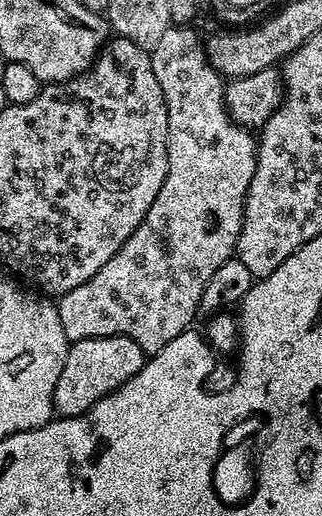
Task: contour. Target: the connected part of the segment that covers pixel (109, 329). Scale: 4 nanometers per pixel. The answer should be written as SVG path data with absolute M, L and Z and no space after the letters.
M171 25L167 29L167 33L163 33L162 39L149 51L151 69L155 69L155 77L159 77L159 89L163 89L163 97L167 101L167 177L163 177L163 189L159 189L159 197L155 197L155 201L151 201L151 209L147 209L147 217L143 217L139 229L135 229L135 233L131 233L131 237L127 237L127 241L119 249L119 253L115 253L115 257L111 257L111 261L107 261L107 265L103 265L103 269L99 269L99 273L95 273L95 277L91 277L91 281L83 281L83 285L71 289L71 293L62 295L56 300L55 306L59 313L59 321L63 321L63 333L70 343L78 343L91 337L122 335L131 337L131 341L138 343L144 349L146 356L159 353L159 349L163 349L163 345L175 341L175 337L179 337L179 333L190 330L194 326L193 319L198 318L199 301L203 297L203 289L207 289L207 281L211 281L215 269L219 269L219 265L223 265L223 261L234 258L239 229L243 225L243 209L245 208L247 189L251 185L251 177L255 177L257 139L250 128L239 126L229 116L229 110L225 108L226 80L209 64L202 36L197 36L192 31L193 29L189 25Z

